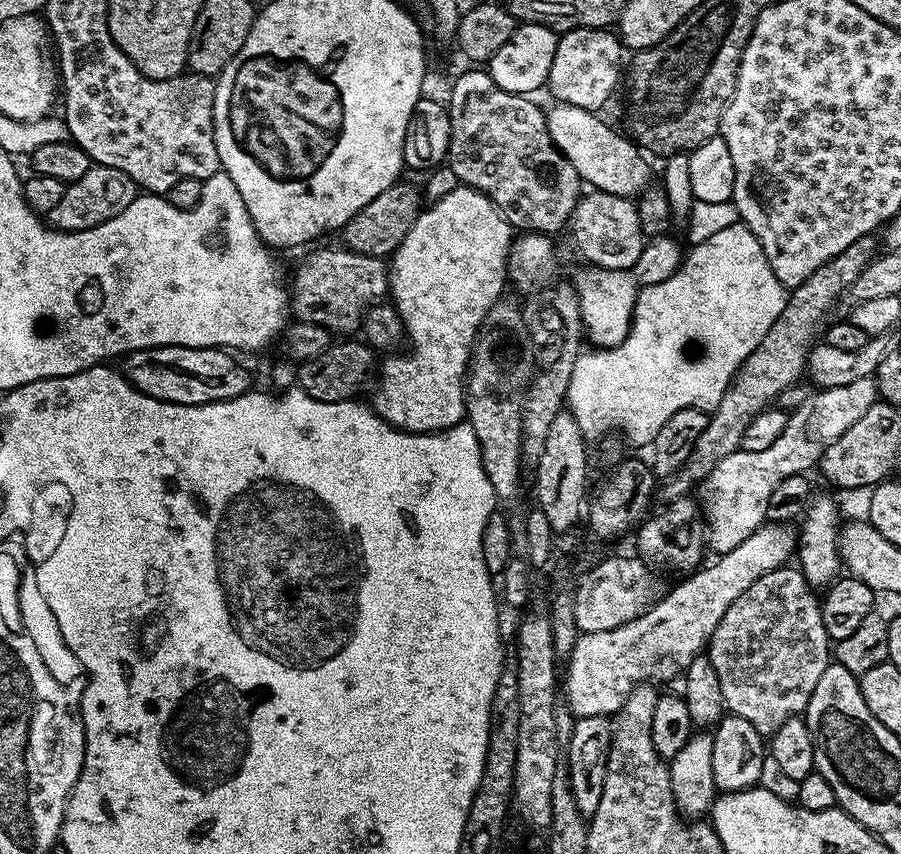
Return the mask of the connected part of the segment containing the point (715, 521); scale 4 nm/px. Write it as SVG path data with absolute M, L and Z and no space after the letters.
M871 376L857 378L846 386L821 388L813 392L813 396L806 397L796 409L791 410L785 429L772 446L763 451L741 450L730 454L730 458L722 458L722 462L718 462L718 466L714 466L712 473L704 480L699 489L699 499L702 501L702 516L706 521L706 544L711 551L713 548L713 553L723 554L734 550L738 542L746 542L746 538L750 538L750 534L754 534L754 530L758 530L768 520L766 506L770 506L770 494L774 494L774 486L778 486L782 478L807 473L807 468L815 469L826 446L846 434L846 430L850 430L850 426L854 426L854 422L858 422L858 418L862 418L862 414L866 414L866 410L878 402L876 382Z

